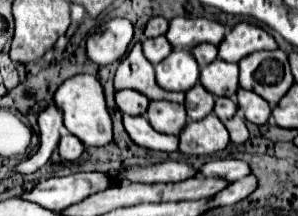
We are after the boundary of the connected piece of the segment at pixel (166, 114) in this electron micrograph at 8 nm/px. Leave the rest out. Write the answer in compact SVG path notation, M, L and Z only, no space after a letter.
M154 100L148 108L148 122L158 132L178 136L180 130L186 126L186 108L182 104Z

